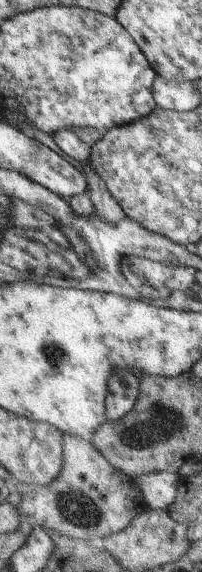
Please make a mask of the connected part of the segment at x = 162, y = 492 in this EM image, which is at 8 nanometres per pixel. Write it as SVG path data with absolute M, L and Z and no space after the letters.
M144 472L134 478L142 500L150 510L167 510L177 499L176 472Z

